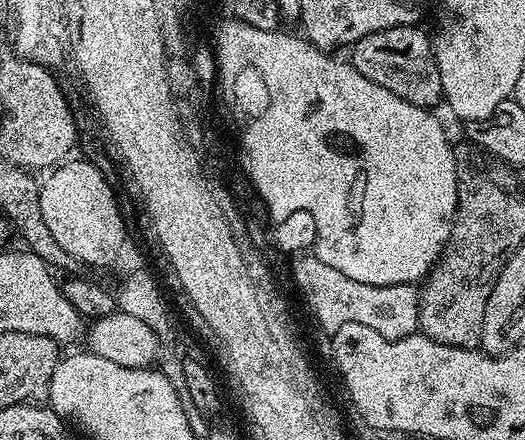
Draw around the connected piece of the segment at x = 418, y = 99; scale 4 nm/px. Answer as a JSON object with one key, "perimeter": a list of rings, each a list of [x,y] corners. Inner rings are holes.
{"perimeter":[[[403,26],[372,33],[368,38],[369,43],[377,49],[386,48],[385,52],[389,52],[386,60],[392,67],[389,73],[386,72],[386,68],[382,68],[382,76],[378,76],[378,68],[370,68],[370,62],[365,59],[357,70],[362,76],[368,77],[371,84],[384,86],[384,90],[396,94],[396,98],[404,98],[404,102],[412,106],[430,110],[435,107],[433,104],[437,100],[439,103],[443,99],[442,83],[438,63],[434,60],[431,37],[425,36],[420,29],[421,27],[418,26]]]}

